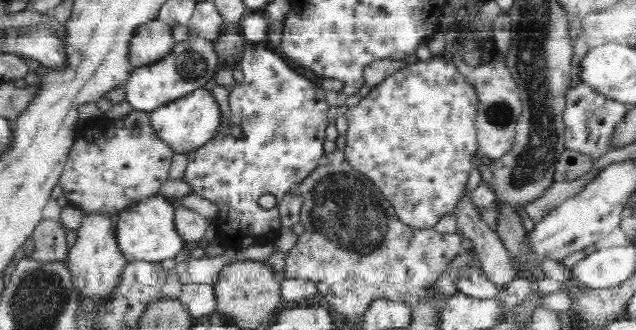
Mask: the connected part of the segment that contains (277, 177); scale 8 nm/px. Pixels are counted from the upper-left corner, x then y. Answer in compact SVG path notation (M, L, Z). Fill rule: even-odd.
M245 42L242 46L242 53L240 54L240 68L242 68L244 77L241 83L237 83L233 90L230 91L228 96L228 102L230 106L230 118L229 122L222 119L220 116L220 122L216 126L216 132L214 136L194 150L186 153L188 163L186 164L186 172L184 172L184 177L182 182L188 184L188 189L190 189L190 194L198 194L210 202L216 204L218 208L218 214L213 221L216 228L216 235L213 242L222 245L224 250L232 251L234 253L240 252L245 248L250 248L250 246L256 246L265 243L273 243L279 236L279 230L282 228L280 223L280 214L278 213L278 203L284 198L284 194L288 193L292 188L298 186L302 181L306 180L308 176L318 168L318 160L324 155L324 142L326 142L326 128L328 128L328 108L330 107L327 98L325 97L325 90L321 86L317 86L312 83L309 79L300 75L298 72L294 71L288 64L278 56L273 49L268 49L265 44L254 44ZM228 128L239 129L241 135L238 137L226 137L223 136L228 134ZM263 194L273 194L276 198L276 204L273 208L263 208L260 206L260 196Z

